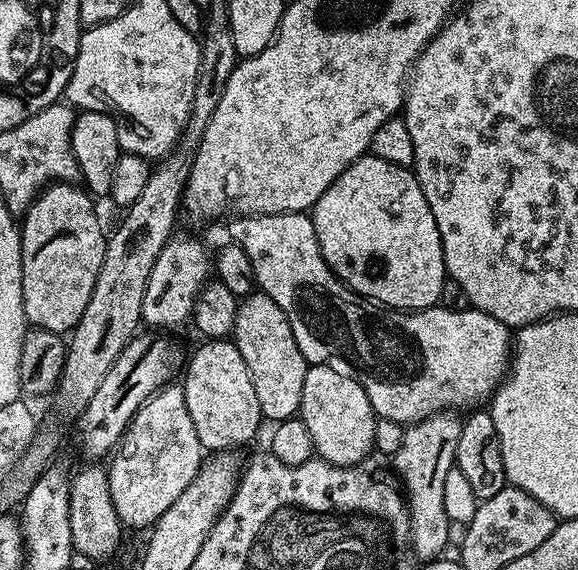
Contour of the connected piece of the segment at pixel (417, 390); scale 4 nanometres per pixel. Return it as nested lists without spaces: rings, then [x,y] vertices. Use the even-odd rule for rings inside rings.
[[[281,212],[271,216],[252,216],[239,224],[242,224],[238,228],[239,234],[242,235],[240,243],[244,254],[248,254],[248,258],[252,262],[254,284],[261,291],[266,292],[268,298],[272,298],[272,302],[276,302],[276,306],[280,306],[280,310],[284,310],[284,314],[292,326],[292,334],[296,338],[296,346],[300,346],[300,354],[304,354],[307,365],[330,363],[332,370],[340,370],[340,374],[348,374],[348,378],[356,378],[356,382],[360,382],[360,386],[364,386],[364,390],[368,394],[368,402],[372,402],[372,410],[375,417],[391,420],[392,422],[400,422],[403,426],[409,426],[417,424],[420,420],[433,417],[435,414],[445,413],[442,412],[445,408],[473,409],[475,406],[481,405],[478,404],[481,400],[489,401],[498,391],[500,387],[498,379],[504,374],[506,376],[508,372],[507,325],[501,324],[496,318],[492,318],[488,314],[484,314],[469,306],[462,312],[441,306],[393,312],[385,306],[379,306],[377,303],[367,300],[365,296],[359,296],[345,282],[339,280],[338,275],[326,265],[326,259],[322,256],[322,251],[316,238],[314,221],[306,212]]]

